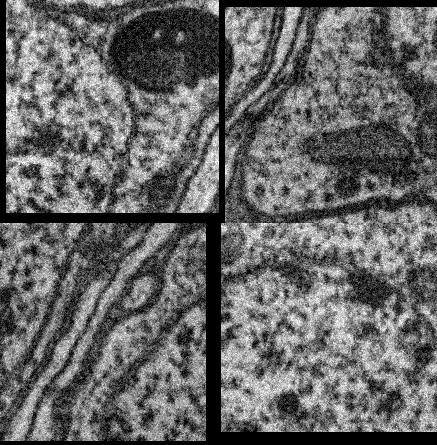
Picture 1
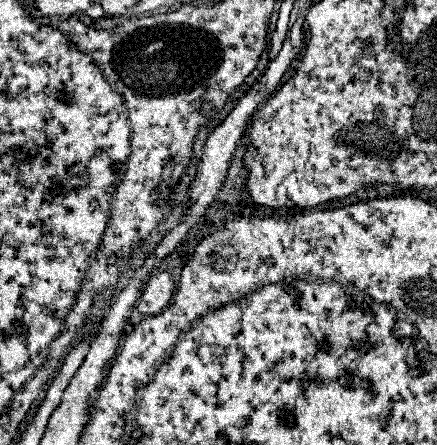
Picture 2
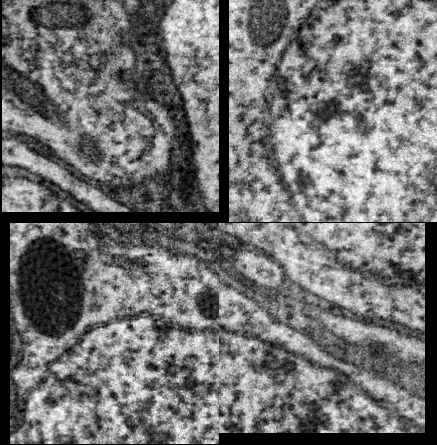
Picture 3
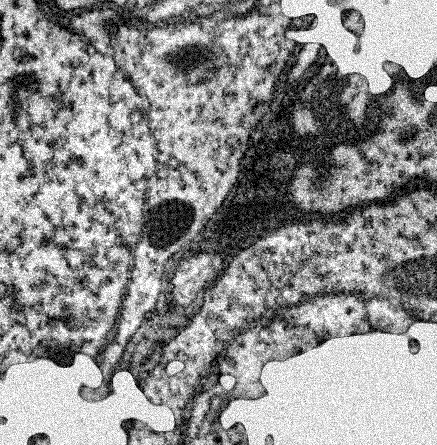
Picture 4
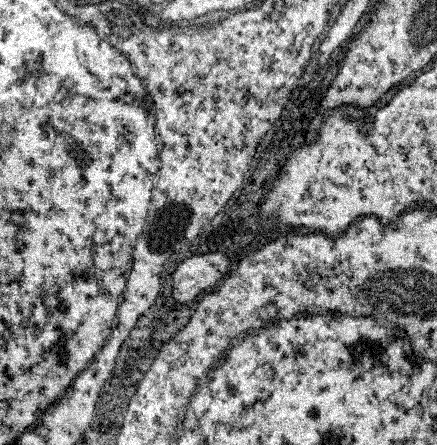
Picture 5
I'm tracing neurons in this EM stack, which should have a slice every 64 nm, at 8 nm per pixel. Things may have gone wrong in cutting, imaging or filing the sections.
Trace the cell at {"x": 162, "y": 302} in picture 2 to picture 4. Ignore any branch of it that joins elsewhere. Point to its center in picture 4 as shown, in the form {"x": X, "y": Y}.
{"x": 192, "y": 276}

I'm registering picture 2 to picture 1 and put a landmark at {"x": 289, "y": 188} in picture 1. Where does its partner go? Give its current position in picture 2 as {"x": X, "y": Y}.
{"x": 283, "y": 181}

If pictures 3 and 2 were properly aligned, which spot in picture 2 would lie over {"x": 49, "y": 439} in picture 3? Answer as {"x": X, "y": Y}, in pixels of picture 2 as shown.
{"x": 15, "y": 47}

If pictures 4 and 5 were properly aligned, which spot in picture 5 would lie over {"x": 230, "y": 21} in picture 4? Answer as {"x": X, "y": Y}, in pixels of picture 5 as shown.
{"x": 242, "y": 25}

